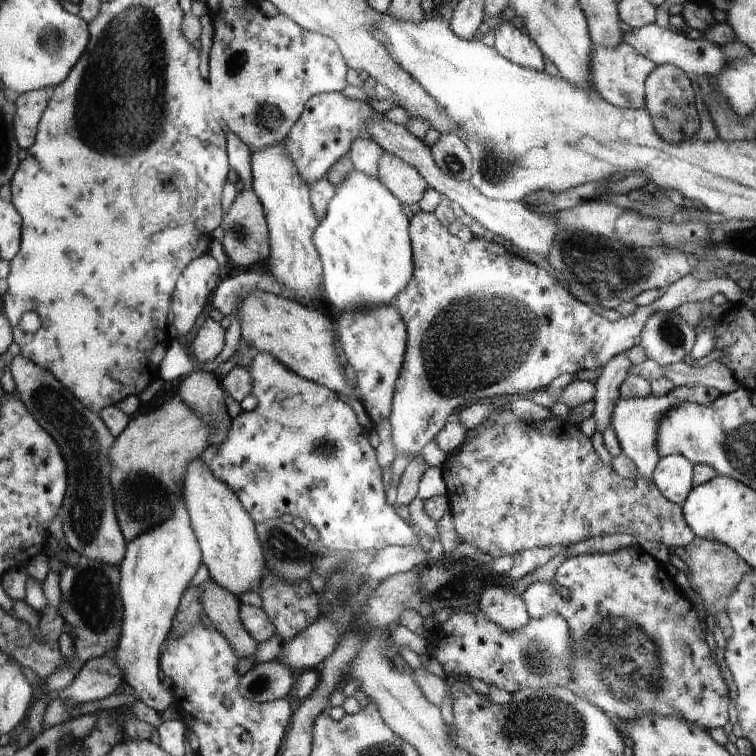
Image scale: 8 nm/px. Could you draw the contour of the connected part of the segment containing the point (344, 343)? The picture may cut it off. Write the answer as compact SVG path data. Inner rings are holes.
M394 302L376 305L361 313L344 313L338 316L335 323L336 340L340 341L347 362L352 365L355 372L356 398L361 401L369 417L376 425L377 422L388 419L392 410L396 379L398 378L407 346L406 323Z

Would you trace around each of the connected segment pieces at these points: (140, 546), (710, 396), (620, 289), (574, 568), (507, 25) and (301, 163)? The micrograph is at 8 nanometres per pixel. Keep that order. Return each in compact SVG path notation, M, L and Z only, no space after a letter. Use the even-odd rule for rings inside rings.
M181 497L162 526L154 526L154 530L140 533L130 541L128 552L119 566L123 623L114 659L123 670L125 682L134 688L134 695L159 713L172 704L170 694L160 684L161 666L158 664L161 664L161 649L170 637L184 590L202 562L200 542Z
M698 384L675 386L674 390L661 397L652 394L638 398L620 396L614 403L611 425L619 440L621 452L634 462L640 476L644 477L647 481L651 481L654 469L660 464L662 457L658 450L659 427L661 426L661 421L669 414L669 411L685 402L710 405L721 394L718 389L701 387Z
M560 225L555 231L553 243L545 254L548 264L560 273L557 279L563 284L566 290L580 303L588 306L602 306L602 308L616 309L626 301L632 301L638 294L652 288L661 288L667 290L674 282L680 281L688 273L692 272L693 261L682 251L676 249L667 249L663 246L642 247L630 245L628 242L622 242L622 238L611 239L606 235L598 233L589 233L584 229L567 229Z
M634 546L620 548L610 553L591 553L585 555L574 555L566 558L564 562L558 566L556 573L554 574L553 582L535 582L530 584L524 591L522 598L531 619L539 619L550 616L552 613L562 615L571 628L571 637L573 644L570 647L575 654L575 664L578 667L578 674L574 674L574 682L576 686L582 686L582 690L586 688L588 694L594 698L592 702L602 706L602 710L606 712L612 712L616 714L620 720L624 718L636 718L636 716L642 716L644 713L655 713L661 715L678 715L687 721L693 722L695 725L700 724L706 730L710 728L723 727L728 722L728 706L730 706L730 700L728 700L728 688L722 680L723 674L720 674L712 654L710 654L710 648L704 640L704 632L702 628L698 628L698 616L696 612L692 610L690 602L686 598L682 598L682 594L678 592L679 588L676 588L672 576L666 572L666 565L660 564L660 561L656 562L648 552L644 552L642 548L634 548ZM560 588L566 588L568 590L568 596L564 598L558 590ZM642 690L642 700L638 700L636 692Z
M502 19L493 30L495 36L493 47L500 54L518 66L544 71L543 52L540 52L539 46L528 38L528 34L518 30L512 21Z
M338 91L311 96L300 118L283 141L283 151L295 162L303 181L310 186L324 178L330 167L347 154L352 140L358 137L368 138L363 120L374 114L376 112L366 102L351 100Z

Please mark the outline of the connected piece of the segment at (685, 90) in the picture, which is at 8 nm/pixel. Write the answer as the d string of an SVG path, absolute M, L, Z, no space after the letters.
M670 63L657 65L645 82L645 109L653 119L655 130L665 140L677 143L694 137L694 128L700 128L700 116L694 108L694 92L686 73Z

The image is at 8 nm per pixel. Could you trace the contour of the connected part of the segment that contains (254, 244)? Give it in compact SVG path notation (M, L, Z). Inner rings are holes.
M242 188L235 196L223 218L224 237L221 244L231 266L252 268L252 264L267 262L271 257L269 227L266 222L264 205L252 188Z

